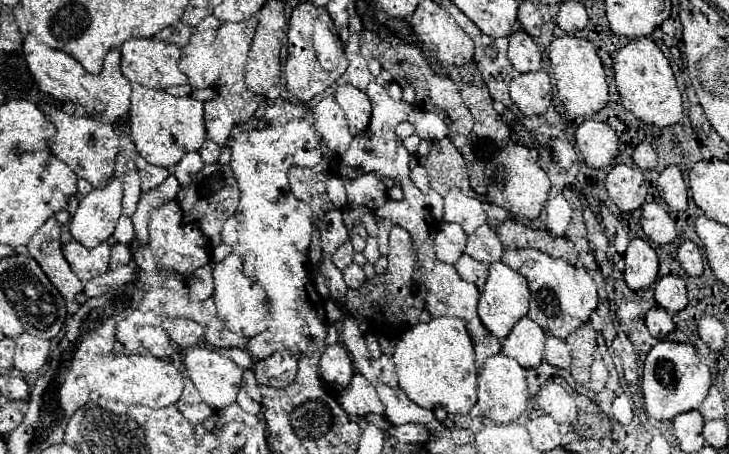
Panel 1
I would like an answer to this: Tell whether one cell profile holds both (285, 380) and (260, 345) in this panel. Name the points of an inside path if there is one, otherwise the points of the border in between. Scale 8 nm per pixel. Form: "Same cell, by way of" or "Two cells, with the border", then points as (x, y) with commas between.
Two cells, with the border (255, 361), (264, 360), (265, 358), (268, 358), (269, 356), (271, 356), (271, 354), (274, 354), (274, 351)

